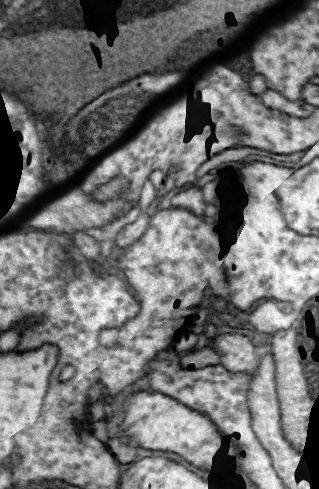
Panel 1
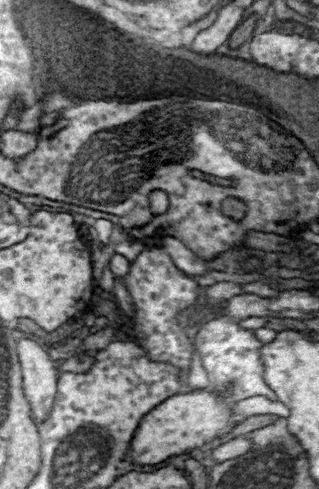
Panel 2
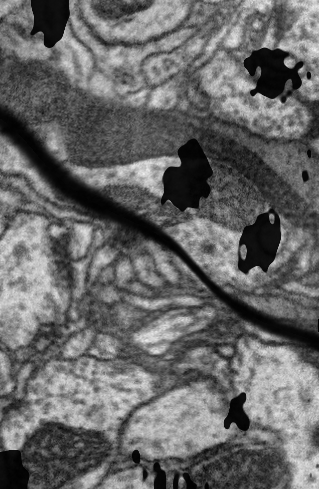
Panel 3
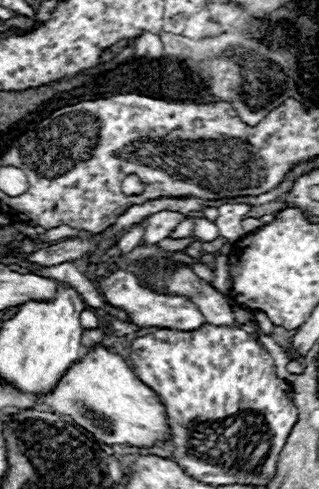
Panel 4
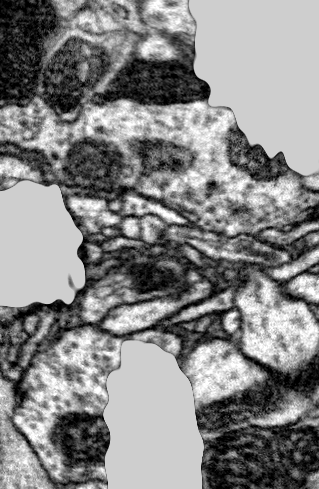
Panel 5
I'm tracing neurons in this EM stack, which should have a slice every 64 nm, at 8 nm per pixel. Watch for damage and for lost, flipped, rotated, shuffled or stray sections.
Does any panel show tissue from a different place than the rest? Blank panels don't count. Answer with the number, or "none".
none

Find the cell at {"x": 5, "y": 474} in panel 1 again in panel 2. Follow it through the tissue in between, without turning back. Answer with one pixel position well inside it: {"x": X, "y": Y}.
{"x": 233, "y": 448}

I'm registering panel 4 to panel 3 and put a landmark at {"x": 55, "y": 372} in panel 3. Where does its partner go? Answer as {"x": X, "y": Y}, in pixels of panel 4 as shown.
{"x": 242, "y": 348}

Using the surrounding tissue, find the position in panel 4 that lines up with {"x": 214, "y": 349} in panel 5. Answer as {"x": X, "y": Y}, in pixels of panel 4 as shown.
{"x": 103, "y": 354}

